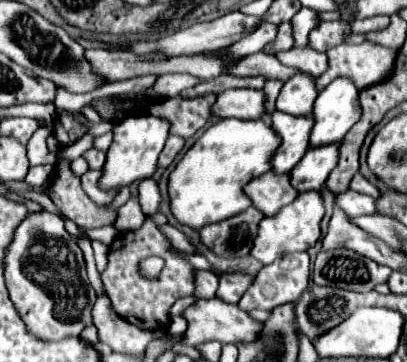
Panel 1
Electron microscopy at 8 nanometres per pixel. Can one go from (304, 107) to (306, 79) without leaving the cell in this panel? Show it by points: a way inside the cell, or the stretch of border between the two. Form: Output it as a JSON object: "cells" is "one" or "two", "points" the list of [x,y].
{"cells":"one","points":[[301,93]]}

